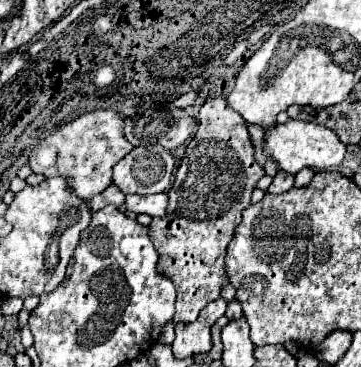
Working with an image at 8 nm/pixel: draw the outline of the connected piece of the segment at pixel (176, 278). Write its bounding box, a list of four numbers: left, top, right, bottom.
[149,96,265,324]

